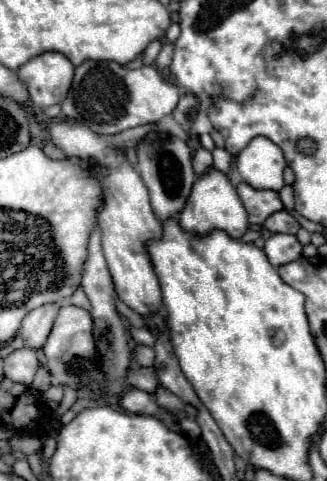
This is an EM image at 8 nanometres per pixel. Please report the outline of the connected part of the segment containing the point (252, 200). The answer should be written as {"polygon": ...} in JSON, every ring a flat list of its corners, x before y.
{"polygon":[[240,183,236,189,248,211,250,225,262,225,268,219,268,215,284,209,276,191,258,191,246,183]]}

